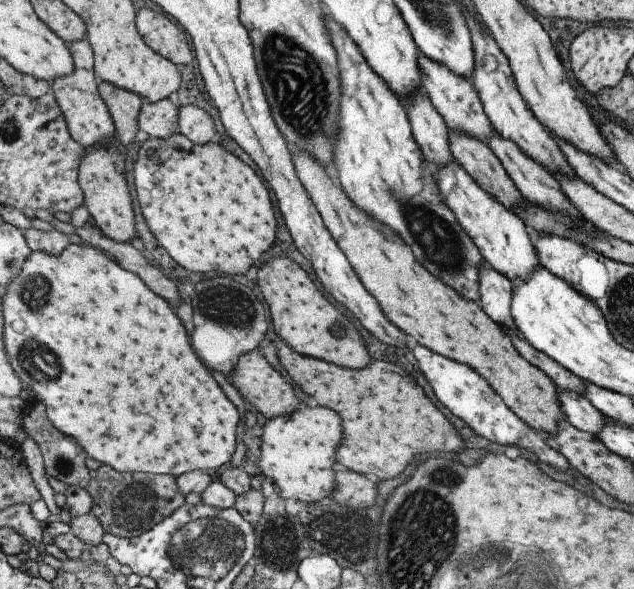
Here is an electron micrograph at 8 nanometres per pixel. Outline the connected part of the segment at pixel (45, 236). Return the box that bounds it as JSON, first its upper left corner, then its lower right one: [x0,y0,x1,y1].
[23,226,81,256]

